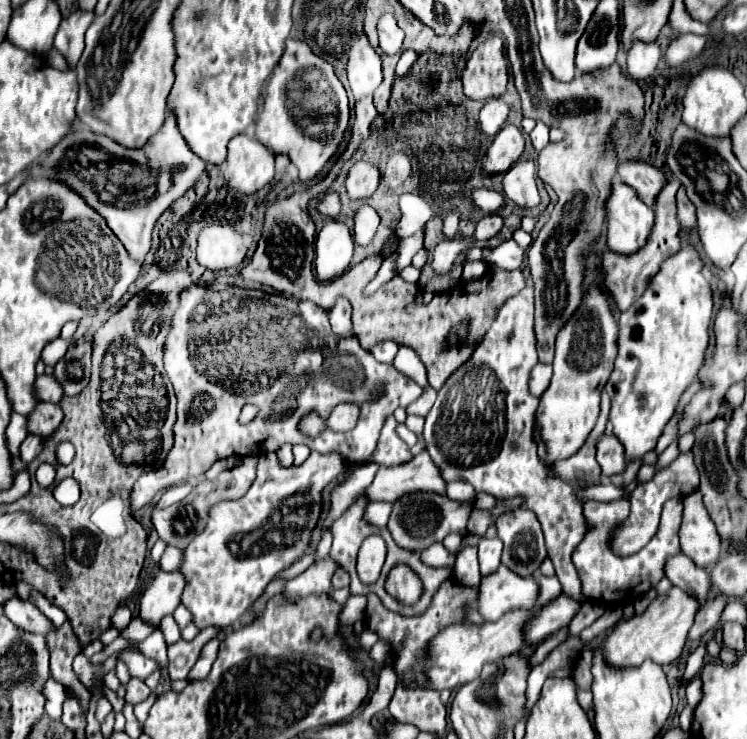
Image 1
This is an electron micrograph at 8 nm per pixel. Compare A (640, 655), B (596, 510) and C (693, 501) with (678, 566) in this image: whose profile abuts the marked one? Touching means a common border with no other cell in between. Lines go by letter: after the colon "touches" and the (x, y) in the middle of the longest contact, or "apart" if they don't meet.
A: touches (687, 591)
B: touches (665, 562)
C: touches (694, 561)

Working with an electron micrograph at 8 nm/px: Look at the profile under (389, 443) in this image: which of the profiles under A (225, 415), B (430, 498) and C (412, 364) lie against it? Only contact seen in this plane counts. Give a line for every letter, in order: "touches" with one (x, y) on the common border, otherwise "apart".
A: touches (378, 437)
B: apart
C: apart

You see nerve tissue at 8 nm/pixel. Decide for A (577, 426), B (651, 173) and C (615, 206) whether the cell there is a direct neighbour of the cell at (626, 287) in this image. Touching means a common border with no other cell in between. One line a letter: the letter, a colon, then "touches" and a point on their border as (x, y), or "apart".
A: touches (608, 296)
B: touches (659, 191)
C: touches (645, 240)

